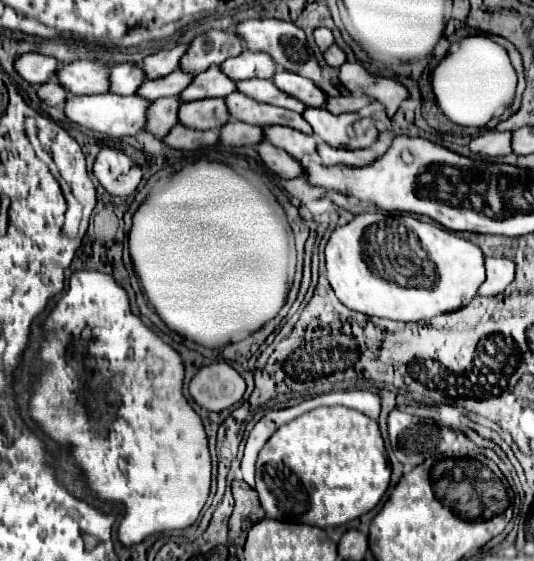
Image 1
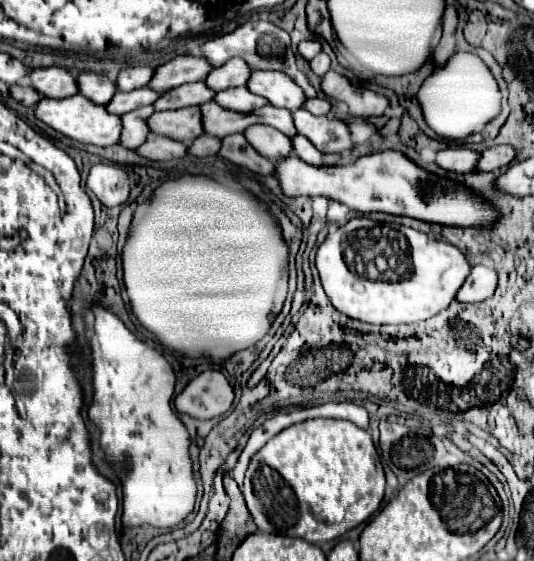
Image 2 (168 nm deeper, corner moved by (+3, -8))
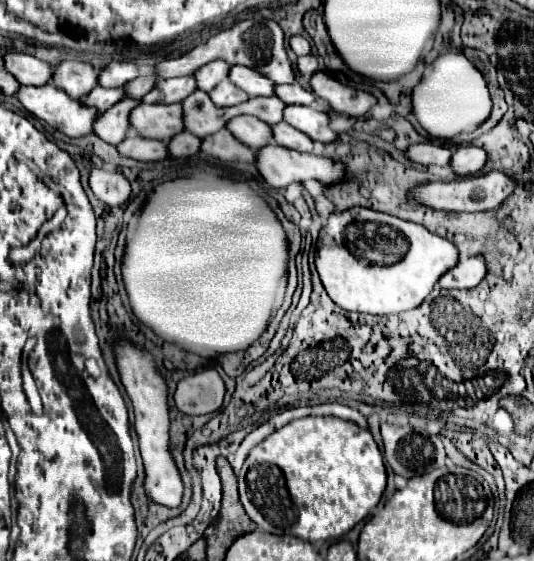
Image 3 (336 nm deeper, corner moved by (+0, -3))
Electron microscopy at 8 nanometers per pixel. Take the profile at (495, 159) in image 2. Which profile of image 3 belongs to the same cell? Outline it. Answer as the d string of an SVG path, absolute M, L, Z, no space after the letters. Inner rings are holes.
M459 146L451 156L451 170L457 176L471 176L485 166L487 154L475 146Z

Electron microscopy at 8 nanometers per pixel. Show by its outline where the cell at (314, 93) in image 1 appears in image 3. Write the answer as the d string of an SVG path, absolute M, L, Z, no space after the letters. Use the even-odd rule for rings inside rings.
M231 66L227 78L249 96L273 96L275 84L269 78L263 78L261 74L257 74L257 70L251 70L247 66Z

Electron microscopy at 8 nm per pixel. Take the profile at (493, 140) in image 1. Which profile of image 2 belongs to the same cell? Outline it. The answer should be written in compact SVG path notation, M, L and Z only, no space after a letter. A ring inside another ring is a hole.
M448 147L444 151L438 151L436 163L448 171L474 171L482 153L466 147Z

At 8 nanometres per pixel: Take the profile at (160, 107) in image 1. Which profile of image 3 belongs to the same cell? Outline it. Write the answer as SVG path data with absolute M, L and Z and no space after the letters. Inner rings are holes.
M123 98L117 104L113 104L109 110L99 114L93 122L93 134L105 140L107 144L117 144L119 140L125 138L129 124L127 124L127 114L139 104L139 100Z

